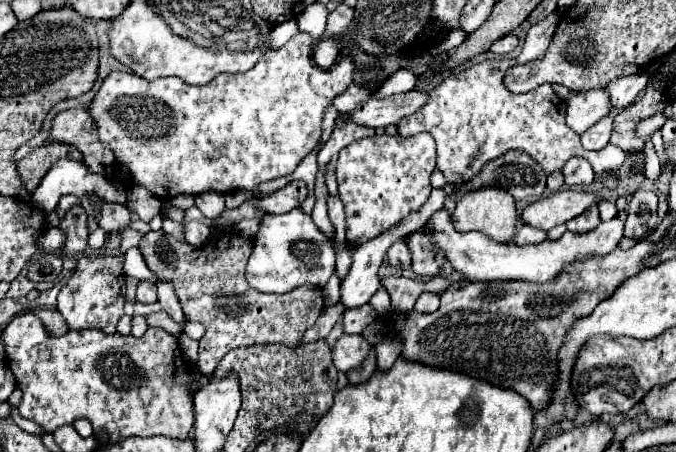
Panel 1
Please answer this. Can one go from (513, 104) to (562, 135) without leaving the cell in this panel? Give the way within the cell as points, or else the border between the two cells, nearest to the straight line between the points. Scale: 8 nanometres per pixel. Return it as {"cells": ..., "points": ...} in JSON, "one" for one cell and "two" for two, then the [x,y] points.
{"cells":"one","points":[[521,114],[530,120],[549,137]]}

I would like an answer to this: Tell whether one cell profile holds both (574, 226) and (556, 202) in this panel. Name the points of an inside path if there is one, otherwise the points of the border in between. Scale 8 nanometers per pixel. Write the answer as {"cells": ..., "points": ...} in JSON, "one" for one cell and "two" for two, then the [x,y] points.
{"cells":"two","points":[[566,224],[567,221],[573,220],[581,215],[581,213],[584,213],[590,206],[593,206],[595,203],[598,204]]}

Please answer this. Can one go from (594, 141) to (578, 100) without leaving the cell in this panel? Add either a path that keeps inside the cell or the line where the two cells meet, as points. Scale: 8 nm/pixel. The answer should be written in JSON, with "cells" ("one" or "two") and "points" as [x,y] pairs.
{"cells":"two","points":[[580,134],[585,133],[585,131],[589,129],[591,125],[595,125],[595,123],[597,123],[598,120],[601,120],[603,117],[609,116]]}

